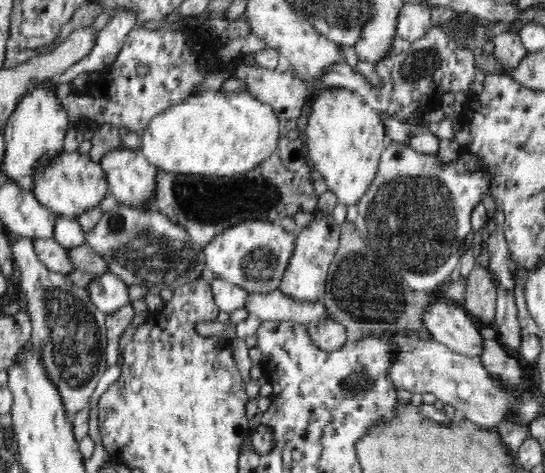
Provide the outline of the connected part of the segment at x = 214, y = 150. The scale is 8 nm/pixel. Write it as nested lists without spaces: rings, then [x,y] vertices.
[[[204,91],[156,116],[141,136],[144,157],[158,171],[192,177],[228,177],[258,168],[278,147],[279,119],[250,92]]]

